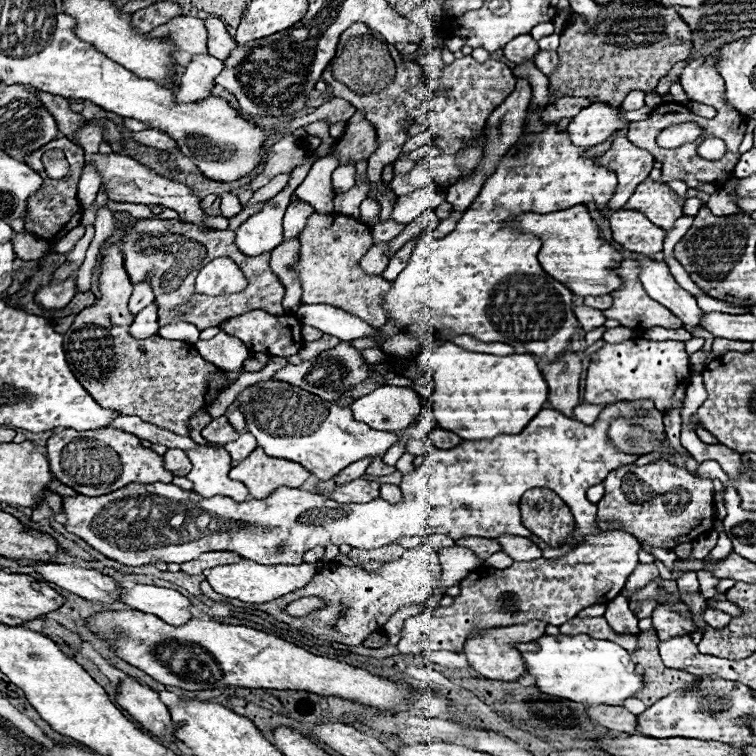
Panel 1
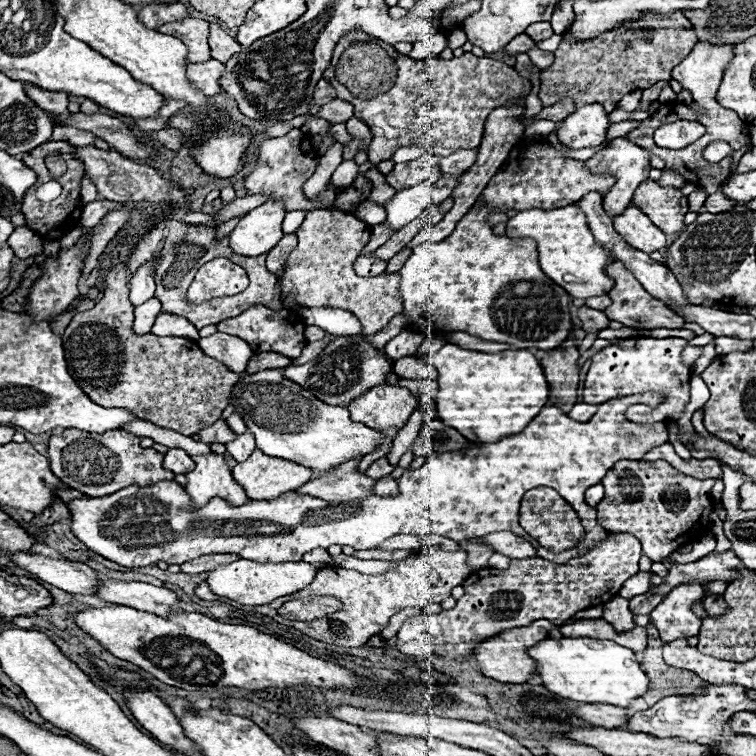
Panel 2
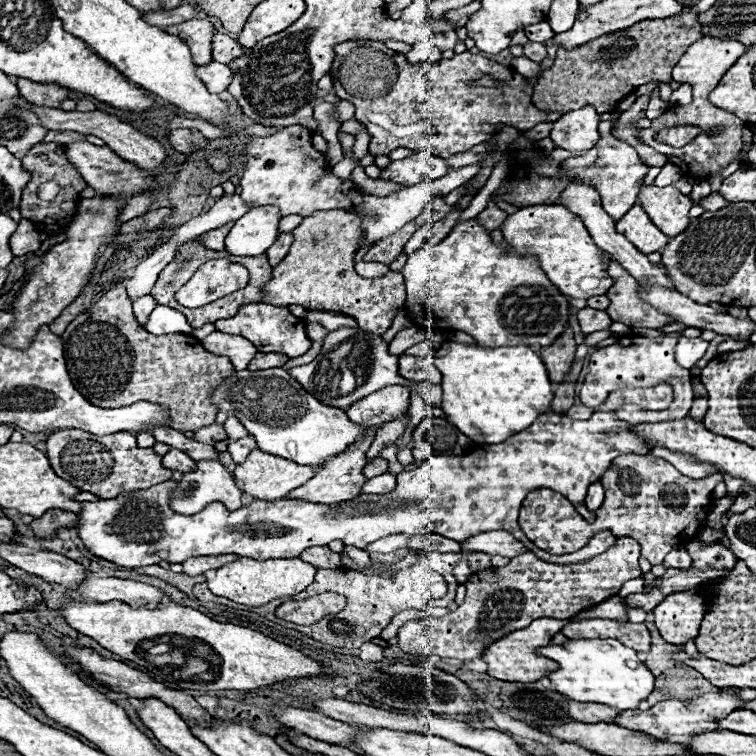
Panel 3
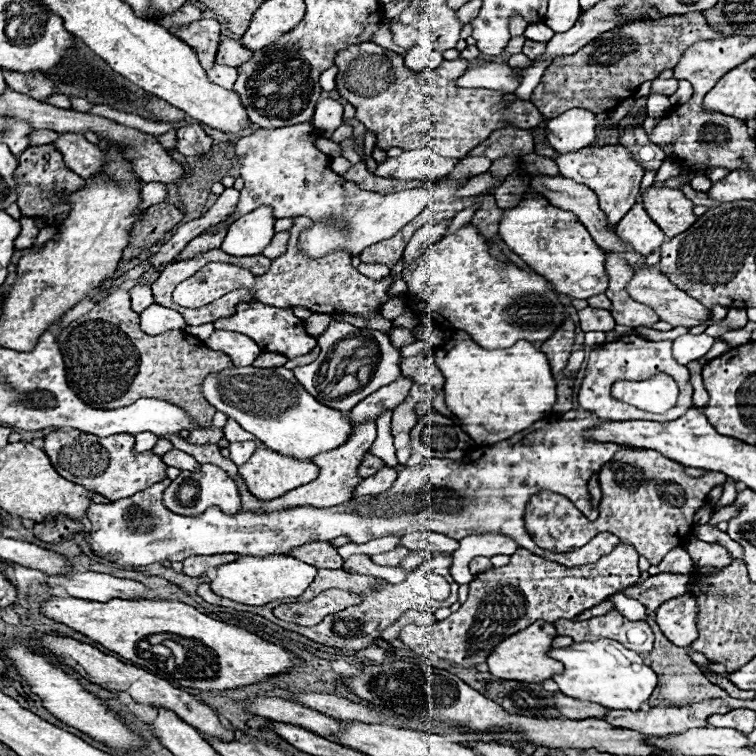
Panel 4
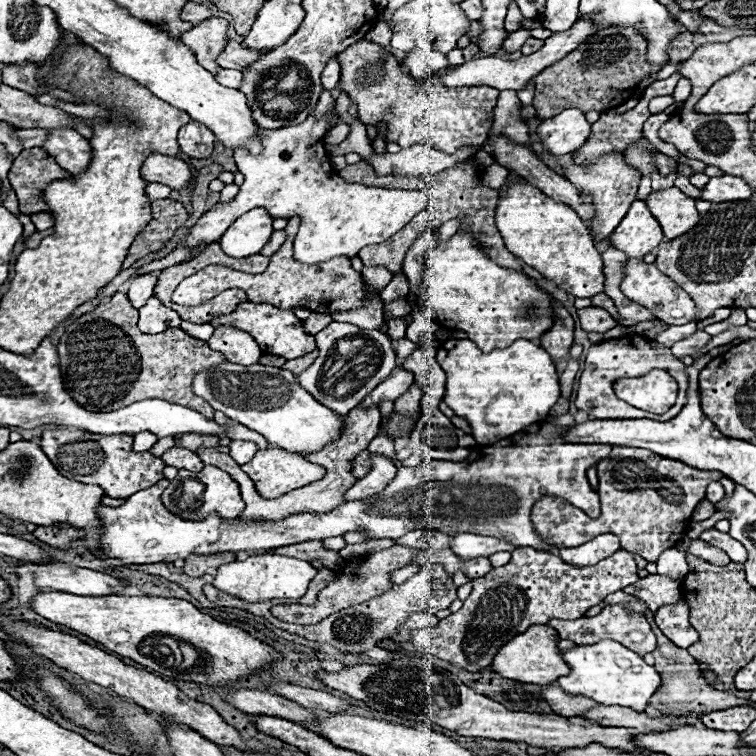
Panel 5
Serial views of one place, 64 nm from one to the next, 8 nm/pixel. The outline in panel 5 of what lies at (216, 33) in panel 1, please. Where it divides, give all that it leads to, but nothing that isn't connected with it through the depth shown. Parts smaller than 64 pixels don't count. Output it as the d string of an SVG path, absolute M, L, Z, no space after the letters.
M228 40L226 46L224 46L224 50L222 50L222 54L218 56L218 64L222 68L240 68L240 70L244 70L254 60L258 60L258 56L260 56L258 50L244 48L236 40Z

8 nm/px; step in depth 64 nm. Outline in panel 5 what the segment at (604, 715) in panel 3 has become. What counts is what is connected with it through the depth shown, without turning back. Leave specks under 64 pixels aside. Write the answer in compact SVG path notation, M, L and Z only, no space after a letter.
M560 686L542 690L542 698L552 706L552 710L554 710L556 714L566 716L566 718L582 716L584 712L588 712L590 708L596 706L594 700L584 698L584 696L570 696L570 694L566 694Z

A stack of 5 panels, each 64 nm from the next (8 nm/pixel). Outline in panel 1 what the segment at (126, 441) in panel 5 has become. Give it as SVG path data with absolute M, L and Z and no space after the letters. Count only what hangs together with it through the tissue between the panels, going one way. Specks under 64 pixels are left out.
M66 428L54 434L48 440L46 448L48 448L50 470L54 478L74 488L78 494L86 494L86 496L110 494L114 490L128 486L130 482L170 484L174 478L174 474L164 468L162 456L158 456L150 448L144 448L140 444L140 438L136 438L134 434L128 434L116 428L102 428L102 430L98 428L98 430L86 430L86 432Z

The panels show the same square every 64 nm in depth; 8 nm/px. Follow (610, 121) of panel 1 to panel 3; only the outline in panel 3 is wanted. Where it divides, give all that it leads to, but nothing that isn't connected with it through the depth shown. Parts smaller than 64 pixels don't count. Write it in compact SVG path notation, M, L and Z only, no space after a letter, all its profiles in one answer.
M594 106L572 110L554 122L550 138L564 150L590 150L600 140L600 122Z

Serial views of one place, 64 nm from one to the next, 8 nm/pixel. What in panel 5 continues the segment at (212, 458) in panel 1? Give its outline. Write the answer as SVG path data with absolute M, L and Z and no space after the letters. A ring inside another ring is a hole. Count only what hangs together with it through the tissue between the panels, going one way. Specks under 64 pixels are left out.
M206 466L206 468L200 472L190 472L184 469L179 470L178 476L176 476L176 478L170 482L170 486L164 490L162 502L164 502L164 506L166 506L170 512L174 512L176 516L186 518L186 520L202 520L202 518L206 518L212 510L218 512L222 518L236 518L236 516L240 516L242 510L244 510L244 502L242 502L242 498L240 498L238 484L236 484L226 472L222 472L222 470L216 468L216 466ZM186 484L190 484L190 486L200 484L200 486L204 486L204 490L202 490L200 494L188 494L188 492L184 490Z

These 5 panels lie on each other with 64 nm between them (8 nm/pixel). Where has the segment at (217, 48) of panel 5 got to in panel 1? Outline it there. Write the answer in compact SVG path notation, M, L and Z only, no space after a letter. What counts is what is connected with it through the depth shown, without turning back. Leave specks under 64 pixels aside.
M176 16L148 34L158 40L174 42L174 60L178 64L186 64L194 54L206 54L206 28L200 18Z

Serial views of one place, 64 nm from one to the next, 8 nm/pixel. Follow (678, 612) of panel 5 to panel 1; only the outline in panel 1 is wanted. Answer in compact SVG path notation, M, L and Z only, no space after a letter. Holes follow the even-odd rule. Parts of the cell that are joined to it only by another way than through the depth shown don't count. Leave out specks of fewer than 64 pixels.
M686 572L686 574L682 574L682 578L678 578L676 582L678 582L678 592L686 592L686 594L696 594L696 592L698 592L696 572ZM658 606L652 612L652 624L660 640L670 640L672 636L682 636L682 634L692 634L694 624L692 620L682 618L680 614L672 612L668 606Z

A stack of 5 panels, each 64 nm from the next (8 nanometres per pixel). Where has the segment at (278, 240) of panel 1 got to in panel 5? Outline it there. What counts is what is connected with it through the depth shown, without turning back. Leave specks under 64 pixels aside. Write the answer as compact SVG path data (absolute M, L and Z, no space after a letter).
M254 208L240 216L220 238L222 250L232 258L260 254L272 234L272 218L266 208Z

